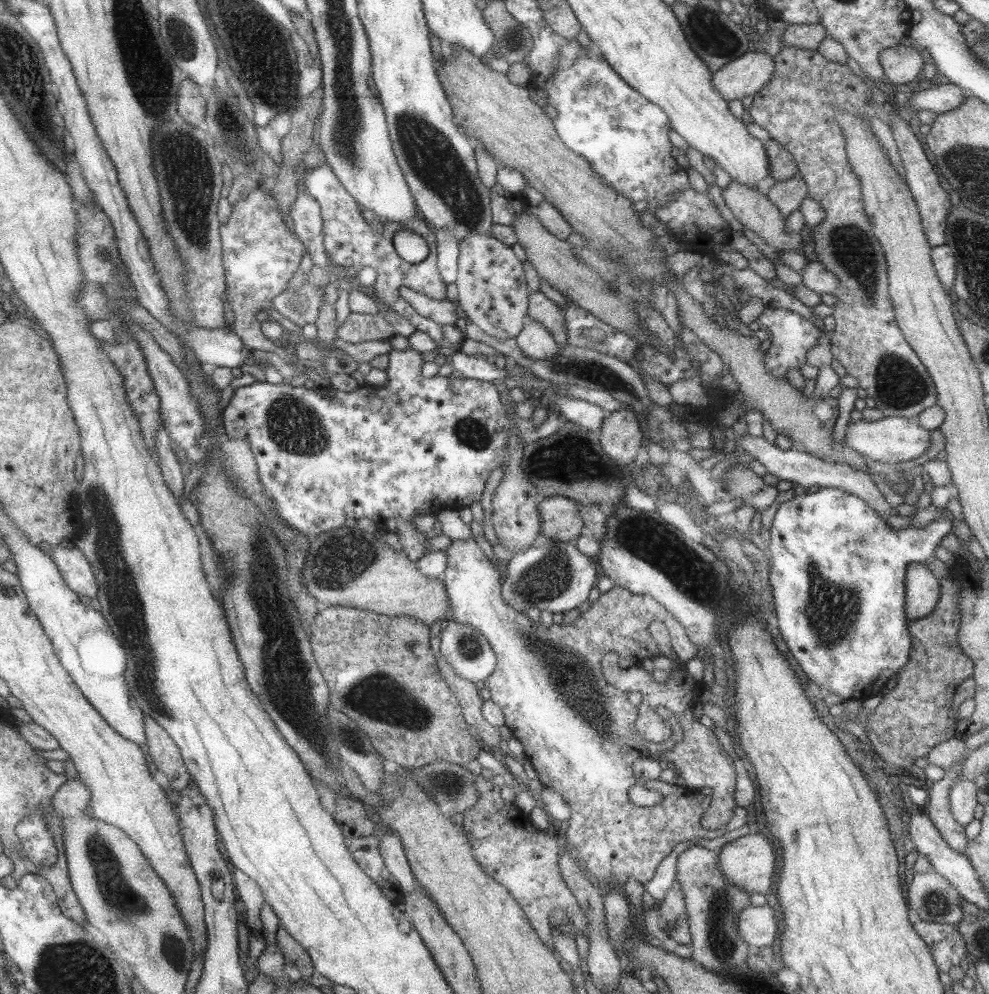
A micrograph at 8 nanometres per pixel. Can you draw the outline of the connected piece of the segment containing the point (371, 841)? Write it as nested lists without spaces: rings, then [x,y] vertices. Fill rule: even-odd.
[[[371,835],[352,838],[348,844],[348,851],[361,871],[395,904],[401,900],[403,893],[383,863],[379,853],[379,841]]]

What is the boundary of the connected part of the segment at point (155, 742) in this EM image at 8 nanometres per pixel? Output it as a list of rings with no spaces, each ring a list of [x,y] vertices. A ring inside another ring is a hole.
[[[143,713],[143,720],[146,745],[156,770],[166,776],[171,790],[182,791],[191,778],[180,757],[180,750],[150,716]]]

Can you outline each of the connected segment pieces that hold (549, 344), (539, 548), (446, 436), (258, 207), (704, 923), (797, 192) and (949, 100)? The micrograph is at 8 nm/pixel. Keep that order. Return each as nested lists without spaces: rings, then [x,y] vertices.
[[[536,320],[522,327],[514,339],[524,356],[533,360],[553,358],[559,351],[550,332]]]
[[[539,534],[521,551],[514,552],[506,562],[507,574],[500,584],[502,601],[509,607],[526,613],[530,608],[567,612],[585,601],[589,590],[596,586],[600,574],[594,558],[577,550],[573,542],[561,542]]]
[[[408,348],[405,350],[397,350],[390,349],[386,355],[388,356],[387,368],[384,370],[385,375],[387,376],[387,382],[383,384],[383,386],[374,386],[374,385],[362,385],[357,387],[353,392],[341,392],[341,390],[335,390],[335,388],[328,387],[315,387],[311,384],[306,384],[302,382],[294,382],[294,383],[285,383],[281,382],[281,384],[268,384],[265,382],[254,382],[253,384],[249,384],[249,386],[241,386],[241,388],[235,388],[233,390],[231,400],[227,402],[227,406],[222,411],[222,424],[225,439],[245,439],[247,443],[249,443],[249,449],[251,449],[251,455],[255,459],[256,464],[256,473],[258,483],[263,487],[266,498],[270,498],[272,500],[273,511],[275,511],[275,515],[283,521],[287,526],[295,529],[297,532],[304,534],[309,538],[314,538],[319,533],[325,533],[339,527],[343,527],[343,523],[347,519],[355,519],[357,521],[361,518],[367,518],[375,523],[375,526],[378,531],[389,531],[390,533],[396,534],[398,536],[399,542],[402,546],[402,552],[409,559],[416,561],[421,555],[427,554],[425,550],[426,539],[429,534],[421,535],[415,527],[412,525],[412,521],[415,515],[419,513],[424,514],[437,514],[439,511],[447,508],[449,510],[460,510],[463,507],[468,507],[471,502],[475,502],[479,500],[479,496],[481,496],[481,492],[483,492],[483,486],[485,486],[485,482],[487,482],[487,478],[489,478],[489,474],[497,468],[497,466],[502,466],[505,463],[505,443],[507,443],[507,437],[509,437],[510,432],[508,430],[513,429],[513,423],[509,422],[504,409],[500,404],[500,397],[497,394],[496,386],[494,386],[493,382],[481,382],[481,380],[473,379],[473,378],[453,378],[450,376],[431,376],[431,378],[423,378],[420,374],[420,368],[423,362],[423,357],[421,353],[415,351],[414,349]]]
[[[257,186],[255,190],[248,190],[249,193],[245,199],[239,199],[235,205],[231,206],[232,211],[229,219],[224,225],[220,225],[220,241],[222,248],[222,265],[224,268],[226,292],[228,293],[229,306],[233,310],[234,321],[232,331],[242,340],[246,347],[252,350],[265,350],[272,352],[284,361],[291,362],[297,358],[293,352],[285,352],[283,344],[273,342],[263,336],[260,329],[260,322],[254,319],[254,314],[259,312],[261,308],[271,307],[272,298],[284,291],[287,281],[293,276],[298,269],[299,260],[306,252],[303,243],[296,235],[285,227],[285,223],[281,217],[280,210],[276,202],[270,195],[270,190],[262,190]]]
[[[691,845],[677,856],[675,866],[675,880],[681,884],[691,936],[690,958],[712,972],[731,970],[743,964],[752,949],[739,937],[736,926],[739,911],[745,909],[745,906],[751,906],[750,894],[725,881],[719,871],[717,855],[715,851]]]
[[[798,176],[778,181],[768,190],[767,197],[774,203],[783,219],[799,208],[800,202],[807,197],[807,186]]]
[[[953,83],[934,84],[924,90],[912,91],[909,106],[913,110],[927,110],[937,115],[953,110],[969,95],[969,92],[955,86]]]

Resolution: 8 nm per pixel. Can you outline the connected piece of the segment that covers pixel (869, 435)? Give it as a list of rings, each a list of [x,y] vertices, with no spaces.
[[[898,415],[897,417],[883,417],[875,422],[865,422],[863,419],[851,422],[846,430],[843,444],[868,460],[895,464],[919,458],[931,446],[931,436],[926,429],[917,424],[915,417],[902,418]]]

